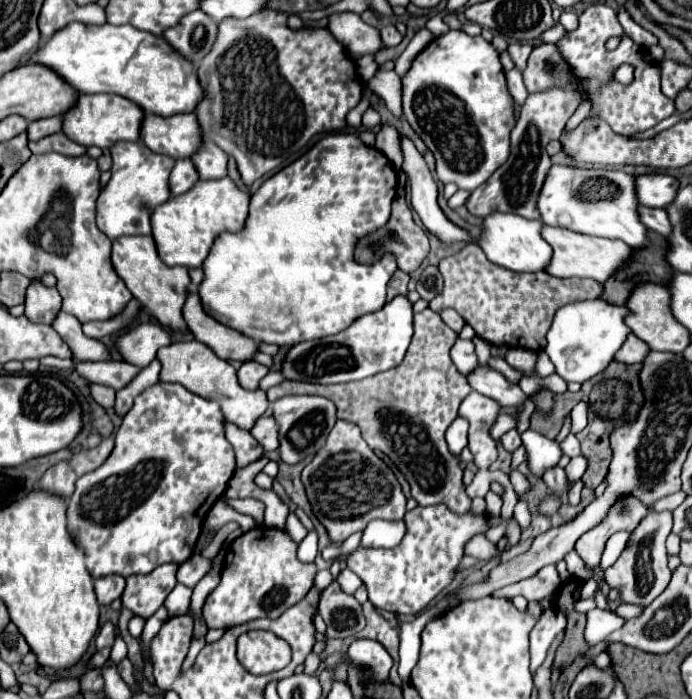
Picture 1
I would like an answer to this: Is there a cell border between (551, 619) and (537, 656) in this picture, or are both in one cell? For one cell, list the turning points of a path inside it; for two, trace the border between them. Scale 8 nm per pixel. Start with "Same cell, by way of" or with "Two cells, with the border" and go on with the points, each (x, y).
Same cell, by way of (546, 638)

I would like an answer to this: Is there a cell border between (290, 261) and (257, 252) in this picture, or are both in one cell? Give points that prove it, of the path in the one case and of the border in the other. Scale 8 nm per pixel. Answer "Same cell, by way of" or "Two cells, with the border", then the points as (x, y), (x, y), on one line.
Same cell, by way of (279, 267)

